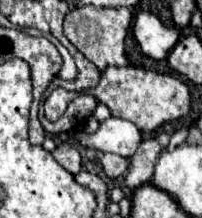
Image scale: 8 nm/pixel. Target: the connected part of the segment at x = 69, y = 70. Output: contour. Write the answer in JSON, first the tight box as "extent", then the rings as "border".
{"extent":[23,29,77,81],"border":[[[23,29],[23,31],[27,31],[29,35],[45,35],[45,37],[59,49],[59,53],[61,53],[61,57],[63,57],[63,69],[61,69],[59,77],[61,77],[61,79],[67,79],[67,81],[75,81],[75,79],[77,79],[77,65],[75,65],[71,53],[69,53],[51,33],[41,33],[41,31],[37,31],[37,29]]]}

